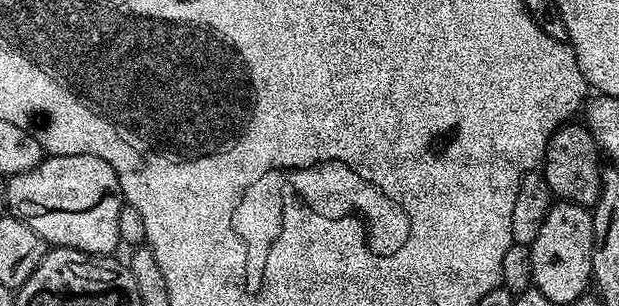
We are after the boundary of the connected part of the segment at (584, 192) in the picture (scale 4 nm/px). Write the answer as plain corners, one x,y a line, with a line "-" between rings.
569,121
562,124
550,137
544,150
542,174
546,185
550,185
557,200
591,209
595,207
600,196
602,152
589,127
583,122
576,122

